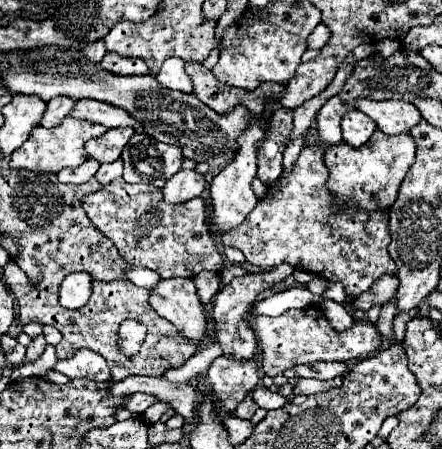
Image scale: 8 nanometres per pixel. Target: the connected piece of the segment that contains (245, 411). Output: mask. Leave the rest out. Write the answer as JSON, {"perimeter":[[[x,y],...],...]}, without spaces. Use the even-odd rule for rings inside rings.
{"perimeter":[[[244,399],[244,401],[238,405],[238,409],[236,409],[236,417],[240,417],[240,419],[250,419],[256,409],[258,409],[258,405],[256,405],[252,399]]]}

